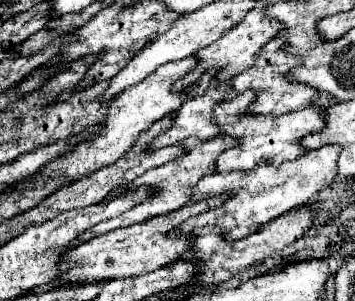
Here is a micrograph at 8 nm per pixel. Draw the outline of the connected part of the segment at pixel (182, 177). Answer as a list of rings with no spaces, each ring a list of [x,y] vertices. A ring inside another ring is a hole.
[[[217,136],[217,138],[211,138],[211,140],[199,140],[199,138],[187,138],[181,142],[185,148],[187,148],[187,154],[183,154],[181,158],[177,158],[175,162],[167,162],[165,166],[159,166],[159,168],[153,168],[149,170],[147,174],[143,174],[141,178],[135,178],[135,182],[131,182],[129,186],[119,186],[113,194],[121,194],[123,190],[127,188],[137,188],[137,186],[153,186],[153,188],[159,188],[159,192],[145,200],[143,204],[135,206],[131,210],[125,212],[124,214],[117,216],[117,218],[111,218],[109,222],[101,222],[97,224],[93,230],[89,230],[89,234],[85,234],[85,238],[81,238],[81,244],[89,238],[95,238],[99,234],[105,234],[105,232],[111,232],[115,228],[121,228],[137,224],[145,218],[153,218],[153,216],[161,216],[161,214],[171,214],[179,208],[183,208],[185,204],[191,202],[193,194],[191,194],[191,188],[197,186],[197,182],[207,176],[207,174],[213,174],[215,172],[215,162],[217,162],[217,156],[223,154],[227,148],[233,148],[237,146],[237,138],[229,138],[229,136]]]

